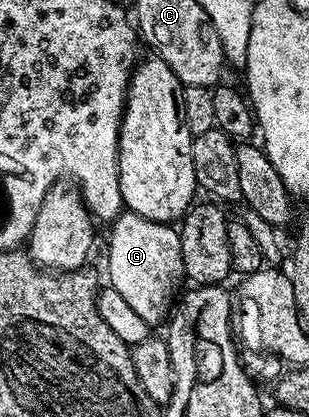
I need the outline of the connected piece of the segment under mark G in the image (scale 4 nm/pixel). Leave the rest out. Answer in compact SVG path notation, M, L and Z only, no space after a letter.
M130 210L120 213L110 225L108 239L108 281L128 302L128 307L146 325L156 327L165 322L170 311L170 297L185 280L181 232L167 222L144 219Z

